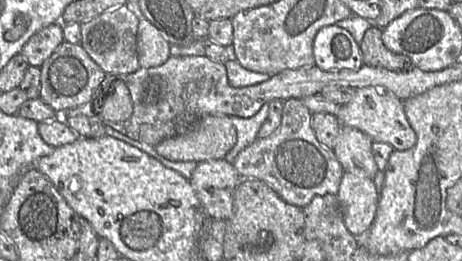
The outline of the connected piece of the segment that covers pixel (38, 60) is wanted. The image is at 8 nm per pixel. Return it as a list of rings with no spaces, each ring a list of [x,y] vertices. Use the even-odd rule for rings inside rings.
[[[57,22],[35,33],[23,46],[21,54],[29,65],[40,67],[63,41],[63,23]]]

